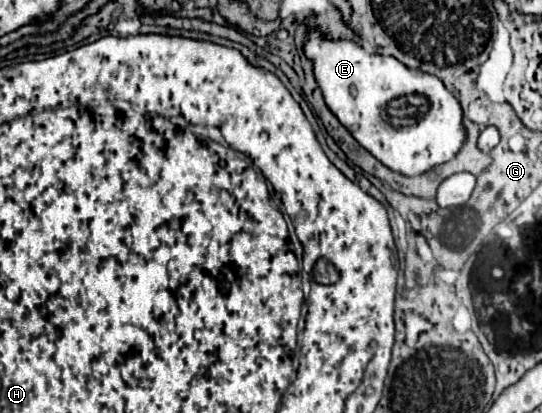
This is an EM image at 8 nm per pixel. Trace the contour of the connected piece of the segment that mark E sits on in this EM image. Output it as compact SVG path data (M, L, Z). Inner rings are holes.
M317 31L307 37L305 55L313 61L327 107L385 167L413 177L459 153L465 141L463 111L437 77L405 69L395 57L369 55L355 41L327 41ZM405 95L421 95L427 105L421 107L421 99L401 99Z

